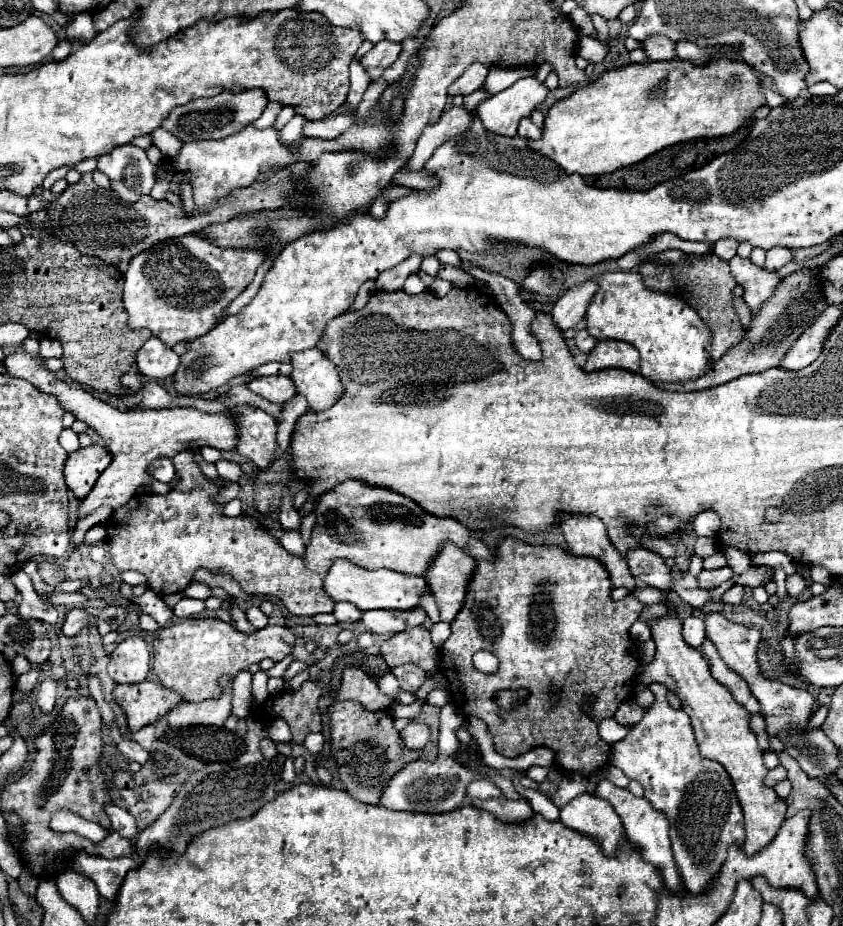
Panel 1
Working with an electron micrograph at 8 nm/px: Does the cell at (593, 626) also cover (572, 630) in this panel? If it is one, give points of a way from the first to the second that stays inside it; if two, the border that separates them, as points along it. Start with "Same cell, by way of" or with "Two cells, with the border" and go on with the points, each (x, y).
Same cell, by way of (592, 630)

